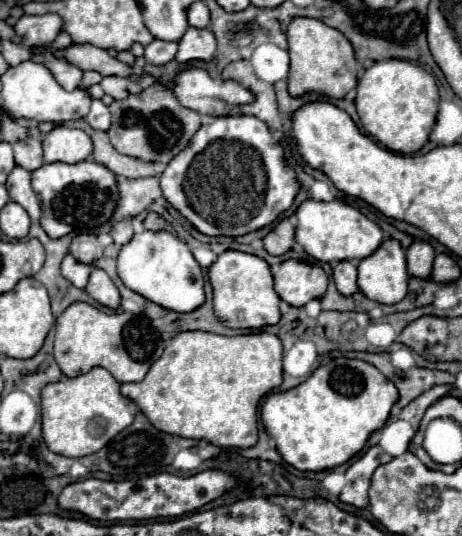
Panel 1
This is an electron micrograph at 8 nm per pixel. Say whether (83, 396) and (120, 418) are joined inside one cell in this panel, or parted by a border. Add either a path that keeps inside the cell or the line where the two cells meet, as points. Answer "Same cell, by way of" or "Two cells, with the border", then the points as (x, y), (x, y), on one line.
Same cell, by way of (92, 400)

